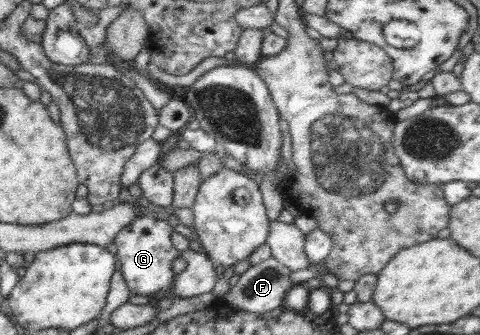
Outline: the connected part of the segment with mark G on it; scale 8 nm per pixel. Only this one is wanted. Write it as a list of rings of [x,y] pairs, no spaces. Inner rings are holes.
[[[140,216],[117,233],[114,243],[116,244],[116,258],[118,269],[121,270],[124,280],[130,289],[130,295],[159,296],[168,295],[168,289],[172,286],[175,273],[172,270],[172,262],[182,257],[182,252],[174,248],[172,244],[172,232],[174,228],[169,221],[160,221]]]

